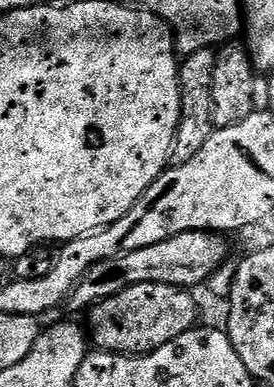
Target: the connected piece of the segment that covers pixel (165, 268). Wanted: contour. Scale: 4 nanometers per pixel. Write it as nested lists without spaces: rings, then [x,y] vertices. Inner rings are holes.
[[[188,231],[184,235],[164,239],[164,243],[152,243],[152,247],[140,247],[140,251],[128,251],[118,257],[104,259],[84,271],[80,283],[76,283],[76,287],[66,297],[64,309],[70,313],[89,310],[99,301],[136,283],[168,283],[189,290],[193,290],[194,285],[205,286],[210,277],[227,264],[226,241],[227,238],[220,233]]]

